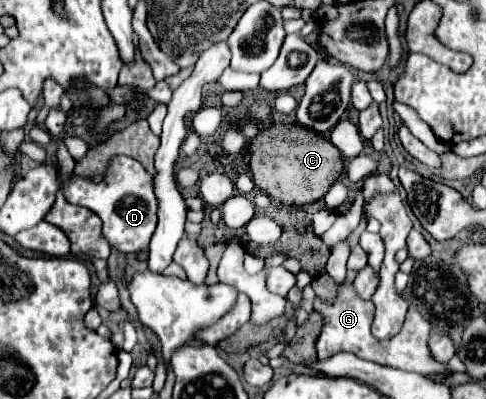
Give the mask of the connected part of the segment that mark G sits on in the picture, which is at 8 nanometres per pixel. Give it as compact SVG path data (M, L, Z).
M343 285L339 289L335 303L325 303L315 297L315 311L323 313L323 317L325 317L325 325L323 325L321 335L317 339L317 357L329 357L329 355L335 355L337 351L349 351L361 359L375 361L375 363L389 365L389 367L397 367L403 371L415 371L421 375L445 371L445 365L433 361L429 355L427 339L431 333L431 325L415 309L409 309L401 333L397 333L393 339L387 339L387 341L379 341L371 335L371 321L373 321L373 313L375 313L373 301L359 299L353 291L353 285Z

